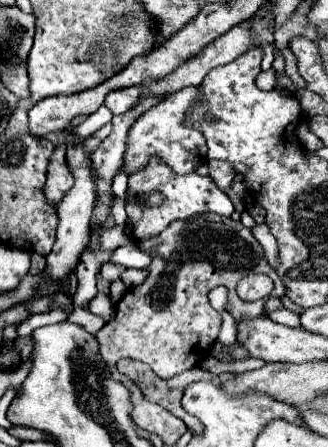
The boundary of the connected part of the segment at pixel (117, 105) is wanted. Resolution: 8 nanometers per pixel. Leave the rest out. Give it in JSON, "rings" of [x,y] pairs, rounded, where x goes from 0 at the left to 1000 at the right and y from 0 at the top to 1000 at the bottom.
{"rings":[[[430,192],[345,201],[338,210],[326,210],[314,237],[326,237],[345,255],[375,255],[375,251],[387,251],[418,228],[424,210],[430,210]]]}

